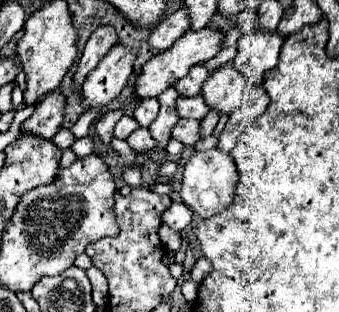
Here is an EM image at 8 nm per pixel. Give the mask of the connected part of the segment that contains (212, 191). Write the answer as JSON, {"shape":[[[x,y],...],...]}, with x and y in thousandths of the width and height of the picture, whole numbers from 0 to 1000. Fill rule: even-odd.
{"shape":[[[646,474],[611,481],[611,487],[575,487],[563,513],[546,526],[540,577],[534,577],[534,641],[552,667],[563,667],[575,686],[587,686],[599,705],[658,679],[681,641],[687,615],[699,603],[699,551],[693,551],[687,506]]]}

